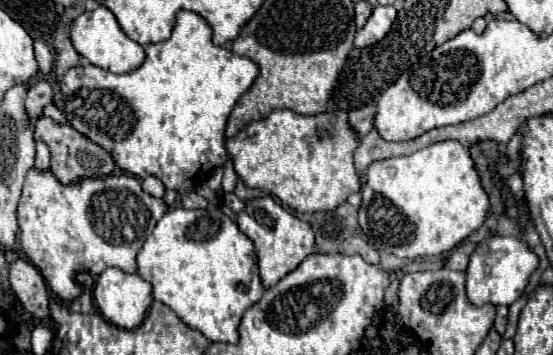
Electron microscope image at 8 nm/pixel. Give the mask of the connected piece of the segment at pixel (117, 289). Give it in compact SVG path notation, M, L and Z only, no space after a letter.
M106 268L96 280L94 300L96 300L102 316L108 322L112 322L116 326L122 326L126 330L132 330L144 320L146 310L152 304L152 284L142 280L136 272L134 274L126 274L122 270L118 270L118 268Z

